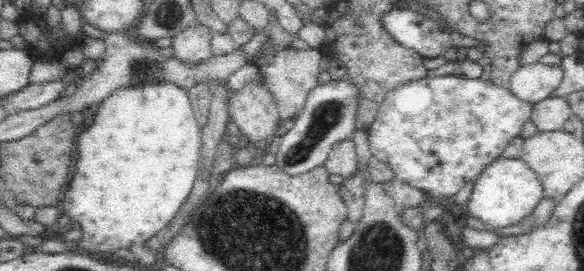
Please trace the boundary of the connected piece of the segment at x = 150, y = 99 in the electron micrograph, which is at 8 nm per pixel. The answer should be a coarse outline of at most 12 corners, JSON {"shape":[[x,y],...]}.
{"shape":[[172,82],[124,86],[78,134],[60,202],[82,254],[144,246],[200,170]]}

